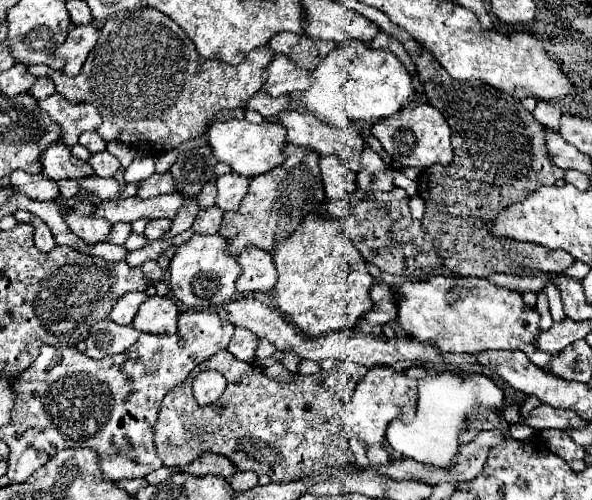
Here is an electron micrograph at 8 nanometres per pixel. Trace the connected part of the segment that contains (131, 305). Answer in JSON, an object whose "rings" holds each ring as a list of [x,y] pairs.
{"rings":[[[135,291],[135,293],[125,293],[125,295],[117,301],[117,305],[113,307],[111,319],[113,319],[115,323],[119,323],[119,325],[129,325],[129,323],[133,321],[133,317],[137,315],[139,305],[141,305],[145,299],[147,299],[147,295],[145,295],[145,293],[139,293],[139,291]]]}

